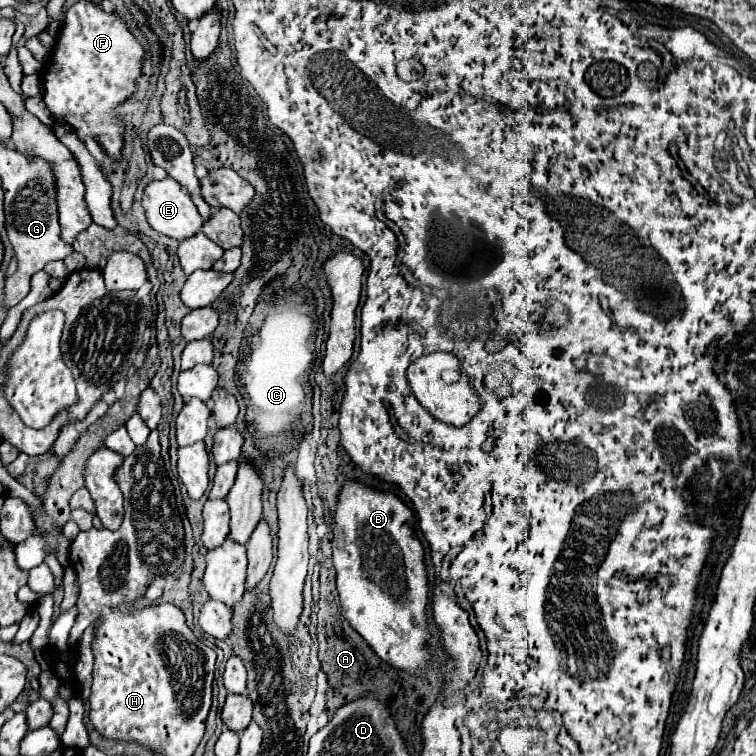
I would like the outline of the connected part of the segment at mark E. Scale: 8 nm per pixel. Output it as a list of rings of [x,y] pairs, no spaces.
[[[173,178],[151,182],[143,194],[143,208],[147,222],[157,232],[175,240],[185,240],[203,226],[203,218],[191,196]]]

